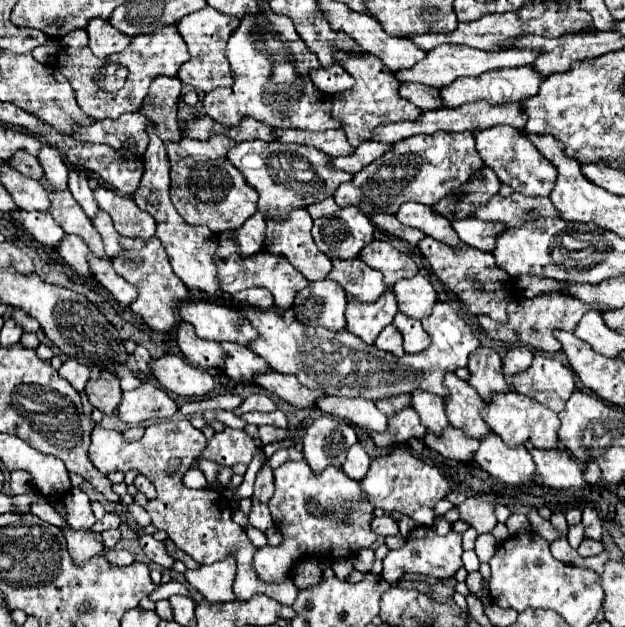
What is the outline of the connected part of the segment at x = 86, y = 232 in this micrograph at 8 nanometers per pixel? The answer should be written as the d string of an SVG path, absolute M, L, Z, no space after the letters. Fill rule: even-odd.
M51 191L51 193L53 193L51 215L57 221L57 225L61 225L65 233L79 235L95 255L105 257L103 239L99 239L99 231L91 227L91 219L83 213L79 203L75 203L71 191Z

